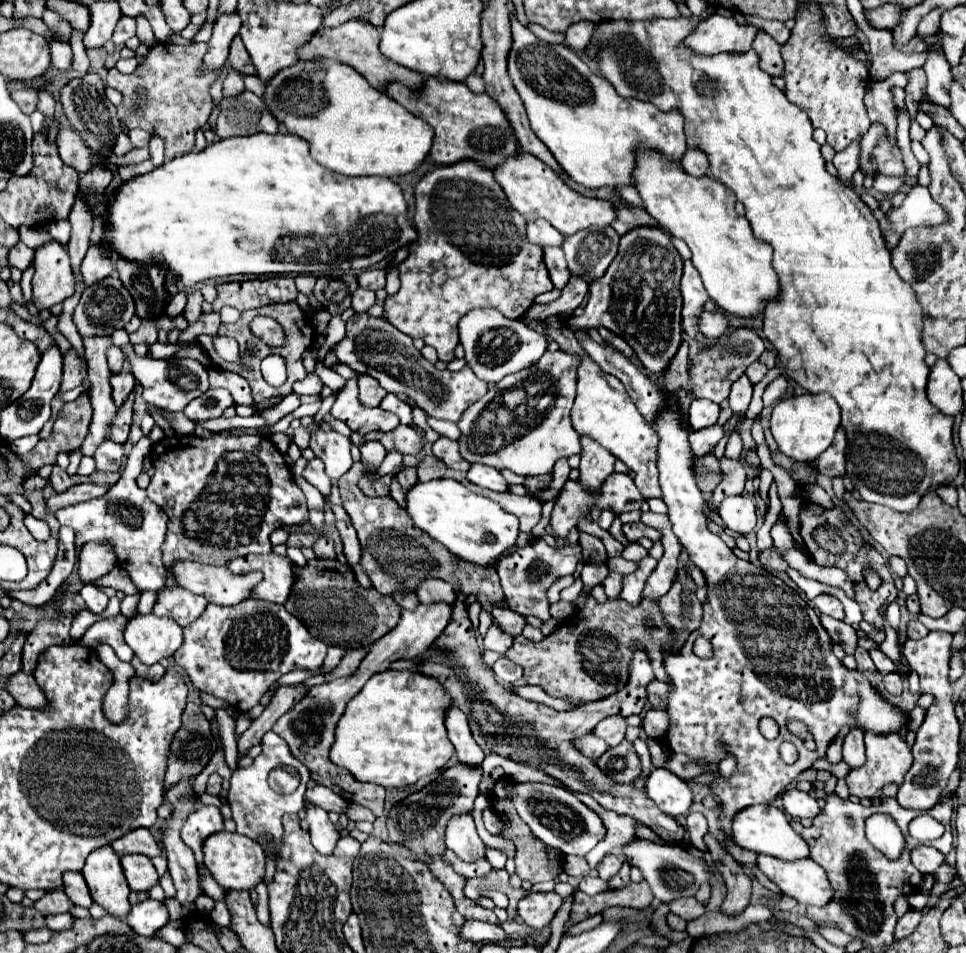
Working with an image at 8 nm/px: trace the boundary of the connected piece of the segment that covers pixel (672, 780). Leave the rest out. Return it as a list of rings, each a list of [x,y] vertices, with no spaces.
[[[654,768],[646,780],[646,794],[668,816],[680,816],[688,812],[692,804],[692,792],[684,780],[664,768]]]

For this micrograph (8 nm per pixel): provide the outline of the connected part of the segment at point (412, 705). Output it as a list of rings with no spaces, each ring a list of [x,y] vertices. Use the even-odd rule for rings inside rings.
[[[412,670],[378,672],[346,704],[346,710],[336,726],[334,746],[330,748],[330,760],[336,766],[348,770],[358,782],[372,782],[384,788],[410,786],[418,778],[440,770],[454,754],[454,746],[448,740],[444,728],[444,706],[448,704],[450,694],[430,676]]]

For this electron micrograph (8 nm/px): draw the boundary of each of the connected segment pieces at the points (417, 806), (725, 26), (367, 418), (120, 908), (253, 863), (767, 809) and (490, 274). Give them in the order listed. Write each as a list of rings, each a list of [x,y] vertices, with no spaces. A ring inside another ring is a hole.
[[[458,762],[456,766],[446,768],[438,780],[430,782],[428,786],[424,786],[422,790],[406,796],[404,800],[400,800],[398,804],[392,806],[390,816],[388,816],[388,834],[392,842],[400,842],[402,846],[410,848],[418,860],[426,862],[432,870],[432,874],[448,888],[448,892],[454,898],[454,904],[458,908],[458,912],[466,918],[474,918],[474,920],[484,920],[484,922],[492,922],[492,924],[500,924],[496,914],[492,910],[486,910],[482,906],[478,906],[476,902],[468,900],[462,892],[466,878],[456,874],[448,864],[444,864],[440,860],[440,854],[446,850],[444,846],[444,830],[446,830],[446,822],[450,822],[450,818],[454,814],[470,814],[472,812],[472,804],[476,794],[476,788],[482,780],[482,768],[478,766],[478,770],[474,770],[474,766],[462,766],[462,762]]]
[[[714,12],[704,18],[690,36],[684,38],[684,46],[704,56],[720,52],[746,52],[752,48],[756,32],[756,26],[740,26],[734,18]]]
[[[348,380],[336,394],[330,414],[346,422],[352,430],[378,430],[378,426],[390,426],[394,422],[394,414],[382,408],[368,408],[358,402],[356,380]]]
[[[102,846],[102,850],[94,850],[94,854],[90,854],[90,858],[86,860],[82,874],[94,902],[100,904],[110,916],[124,918],[130,912],[130,888],[122,872],[120,856],[114,854],[112,846]]]
[[[222,830],[222,832],[206,838],[202,850],[204,850],[204,864],[210,870],[212,878],[218,884],[228,884],[230,890],[252,890],[264,878],[264,866],[266,866],[264,850],[256,840],[252,840],[248,836]]]
[[[756,804],[748,806],[742,812],[734,814],[732,818],[732,838],[740,848],[752,850],[756,854],[768,854],[780,860],[798,860],[798,858],[808,858],[808,846],[798,834],[790,828],[788,818],[784,812],[772,804]]]
[[[460,160],[456,164],[448,164],[448,166],[438,166],[434,168],[432,172],[424,174],[422,180],[416,184],[416,190],[414,190],[414,196],[416,196],[416,214],[414,214],[414,226],[416,226],[416,232],[418,232],[418,240],[414,240],[408,250],[408,258],[404,262],[400,262],[398,270],[400,270],[400,290],[394,294],[394,296],[388,296],[384,300],[384,318],[388,322],[392,322],[392,326],[396,326],[400,332],[412,336],[412,338],[422,338],[428,346],[436,348],[438,352],[438,358],[442,362],[450,362],[454,360],[454,348],[458,346],[458,320],[474,310],[474,308],[498,308],[506,318],[510,320],[520,320],[524,316],[524,312],[528,310],[528,306],[534,302],[534,298],[538,294],[544,294],[544,292],[550,292],[554,286],[550,282],[550,276],[548,276],[548,270],[544,266],[544,258],[542,258],[542,248],[540,246],[534,246],[526,240],[526,220],[510,206],[506,194],[500,190],[500,186],[496,184],[496,180],[492,178],[492,170],[488,170],[486,166],[478,164],[476,160]]]

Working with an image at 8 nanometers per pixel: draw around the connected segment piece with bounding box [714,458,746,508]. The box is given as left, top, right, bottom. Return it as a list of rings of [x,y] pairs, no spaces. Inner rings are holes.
[[[722,460],[720,462],[722,470],[726,472],[726,478],[718,484],[718,488],[714,490],[714,508],[720,506],[722,498],[724,496],[730,496],[730,494],[742,494],[744,490],[744,480],[746,480],[746,472],[740,464],[740,460]]]

